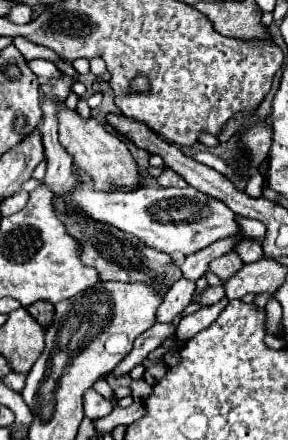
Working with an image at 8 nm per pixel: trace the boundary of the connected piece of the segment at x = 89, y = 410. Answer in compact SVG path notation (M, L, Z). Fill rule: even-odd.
M89 388L83 396L83 402L85 402L85 416L91 418L91 420L97 420L97 418L103 418L107 416L111 410L113 410L113 404L107 402L101 394L97 394L93 388Z

